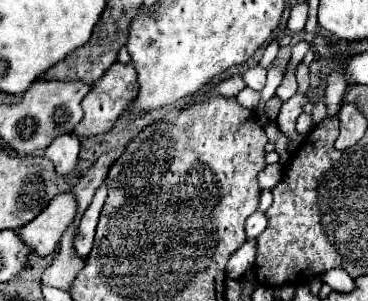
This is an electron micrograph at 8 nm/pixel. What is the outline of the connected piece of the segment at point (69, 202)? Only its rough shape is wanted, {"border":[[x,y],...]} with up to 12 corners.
{"border":[[71,192],[17,234],[39,256],[53,254],[77,216]]}

